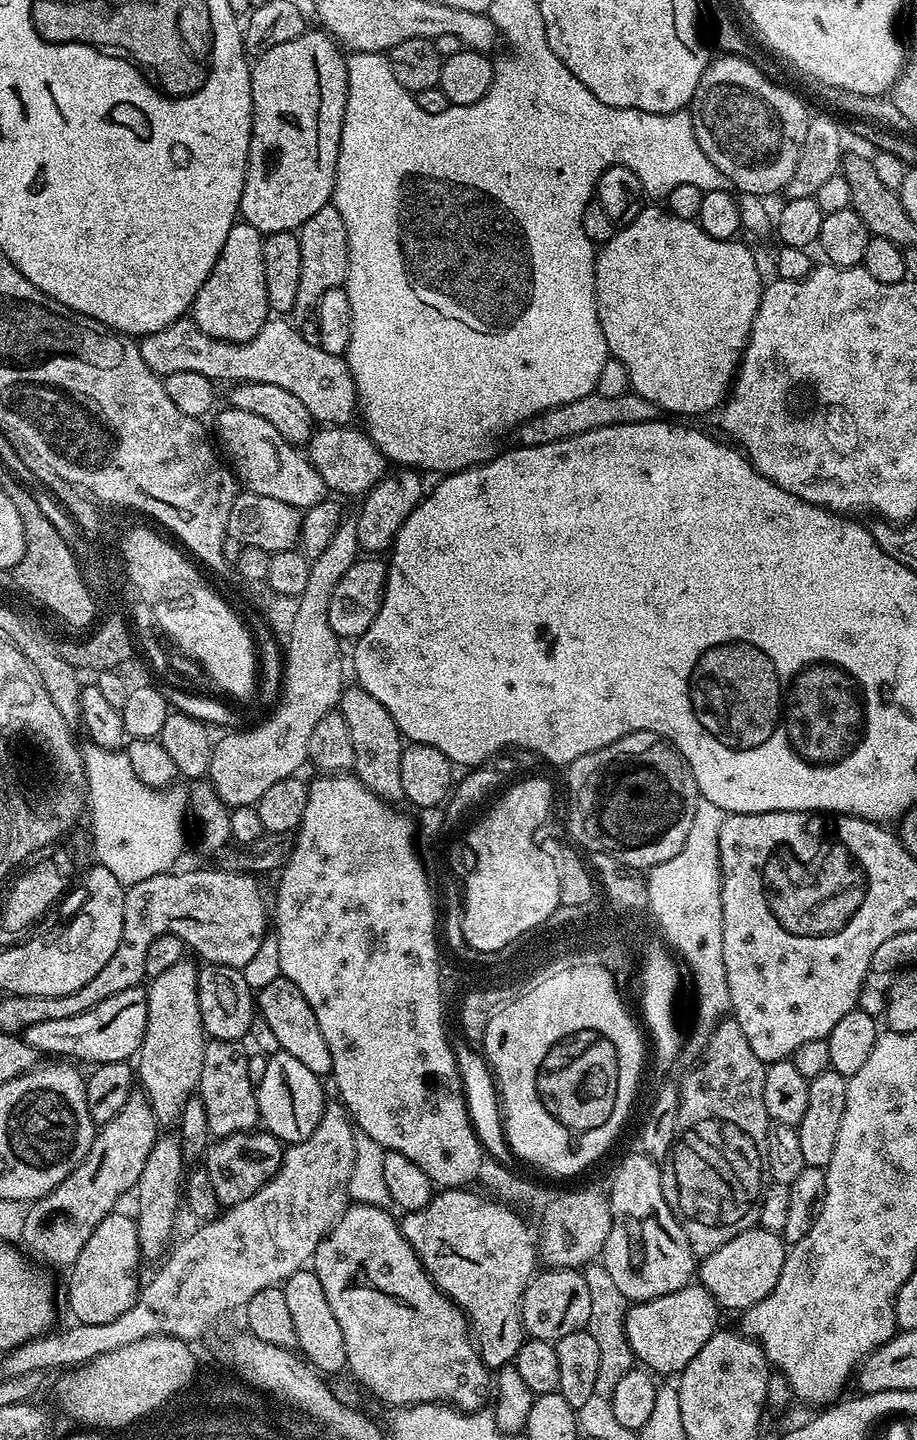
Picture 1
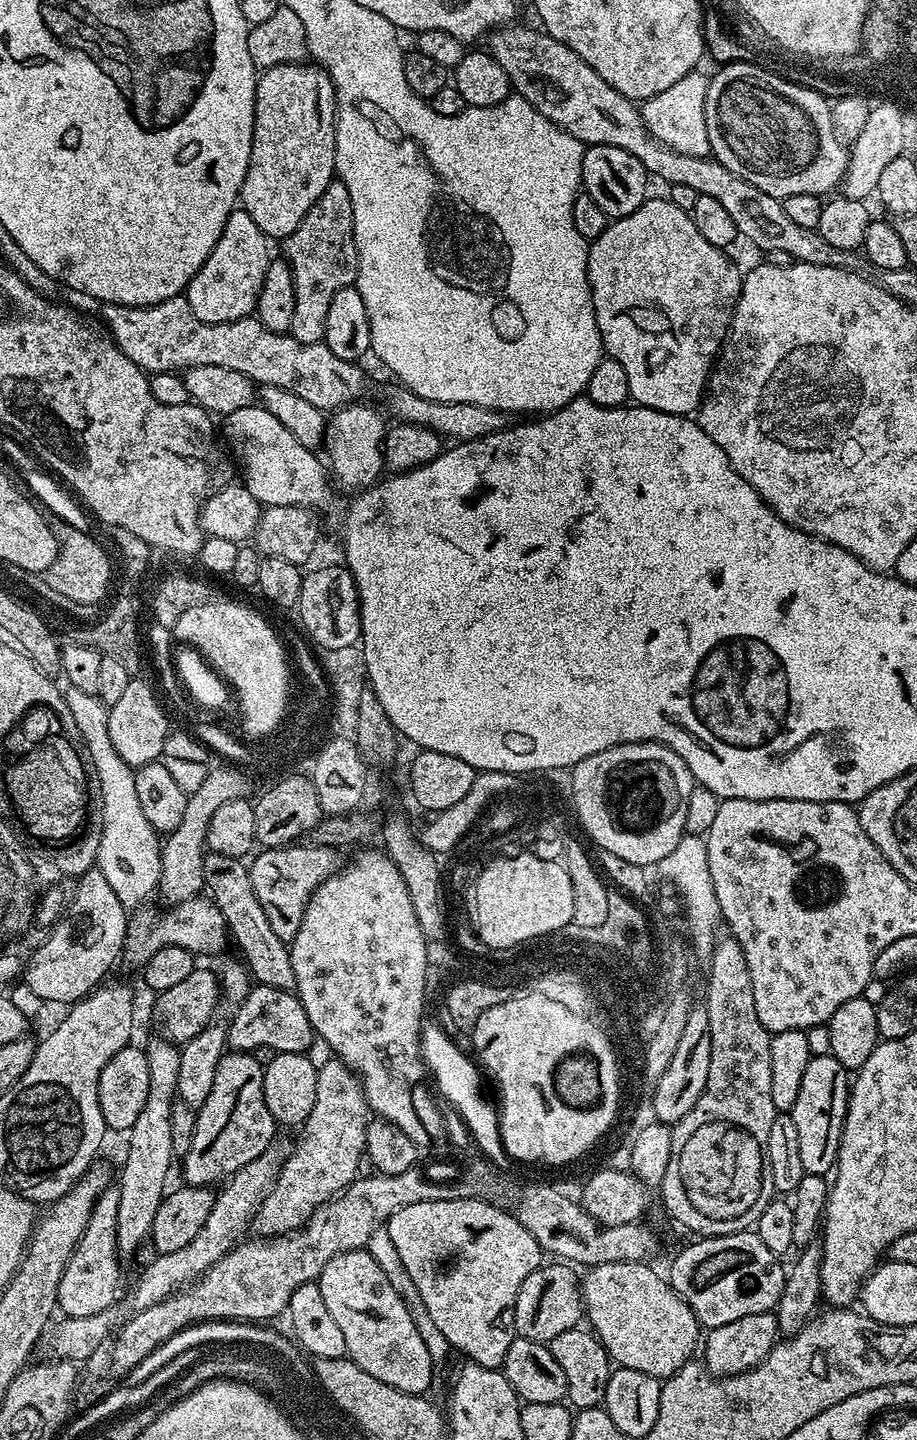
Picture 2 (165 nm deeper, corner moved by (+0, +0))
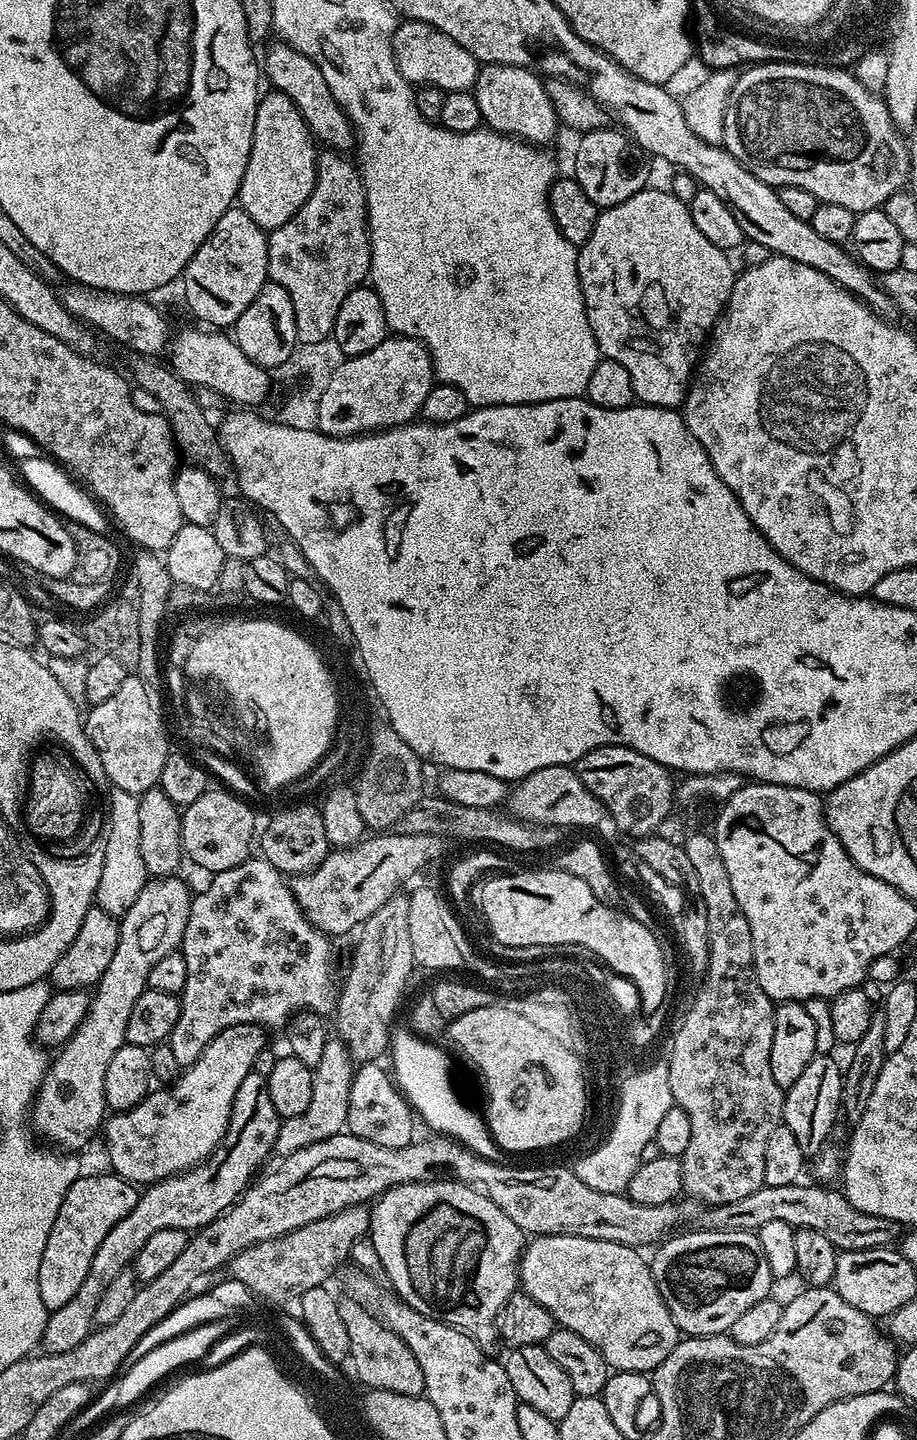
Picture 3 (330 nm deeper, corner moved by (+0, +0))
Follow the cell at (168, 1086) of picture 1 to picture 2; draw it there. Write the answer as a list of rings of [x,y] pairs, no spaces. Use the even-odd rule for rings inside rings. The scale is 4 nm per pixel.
[[[167,1038],[159,1039],[146,1044],[150,1062],[150,1094],[146,1094],[146,1106],[134,1121],[132,1131],[127,1133],[129,1148],[124,1156],[124,1165],[120,1168],[116,1250],[124,1258],[134,1255],[140,1243],[143,1240],[145,1243],[151,1237],[154,1214],[158,1214],[158,1206],[164,1201],[164,1183],[174,1163],[170,1142],[170,1110],[178,1100],[176,1087],[180,1048]]]

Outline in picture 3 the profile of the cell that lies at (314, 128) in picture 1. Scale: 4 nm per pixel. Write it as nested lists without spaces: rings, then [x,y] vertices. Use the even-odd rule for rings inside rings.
[[[275,90],[265,91],[254,114],[254,138],[250,158],[246,162],[246,174],[242,174],[238,207],[250,214],[250,218],[254,218],[254,222],[265,230],[290,222],[290,218],[302,210],[306,198],[310,198],[314,190],[317,155],[317,141],[298,106],[294,106],[286,94]]]

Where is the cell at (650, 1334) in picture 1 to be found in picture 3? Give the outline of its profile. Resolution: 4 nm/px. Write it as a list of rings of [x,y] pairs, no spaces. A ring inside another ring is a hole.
[[[537,1236],[527,1241],[524,1255],[520,1258],[519,1287],[530,1298],[534,1298],[540,1306],[546,1306],[546,1310],[550,1310],[550,1314],[556,1319],[559,1327],[569,1328],[578,1334],[582,1334],[582,1338],[586,1338],[586,1342],[590,1342],[590,1346],[594,1346],[604,1355],[609,1369],[618,1372],[642,1372],[648,1374],[664,1361],[666,1354],[670,1354],[670,1350],[674,1350],[676,1341],[681,1339],[682,1333],[676,1327],[674,1318],[670,1314],[670,1310],[654,1282],[649,1261],[647,1259],[643,1260],[640,1256],[643,1255],[637,1249],[618,1242],[602,1242],[594,1238],[578,1238],[577,1236]]]

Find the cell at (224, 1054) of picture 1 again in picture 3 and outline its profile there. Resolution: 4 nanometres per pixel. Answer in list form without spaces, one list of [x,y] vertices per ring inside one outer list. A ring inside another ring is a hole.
[[[252,1071],[242,1078],[242,1086],[238,1086],[234,1094],[228,1129],[219,1146],[190,1171],[168,1176],[157,1184],[147,1185],[140,1192],[134,1210],[130,1210],[130,1214],[126,1214],[126,1218],[122,1218],[122,1222],[114,1225],[110,1234],[102,1238],[102,1246],[98,1246],[94,1262],[90,1262],[90,1271],[86,1273],[82,1286],[78,1286],[78,1294],[74,1294],[66,1306],[58,1306],[58,1310],[49,1312],[43,1351],[53,1354],[74,1350],[74,1346],[81,1344],[94,1331],[94,1310],[98,1310],[106,1286],[110,1286],[118,1274],[133,1267],[138,1250],[142,1250],[158,1230],[182,1230],[192,1234],[232,1207],[265,1167],[264,1159],[273,1155],[281,1123],[282,1117],[274,1110],[274,1102],[270,1102],[268,1077]]]

